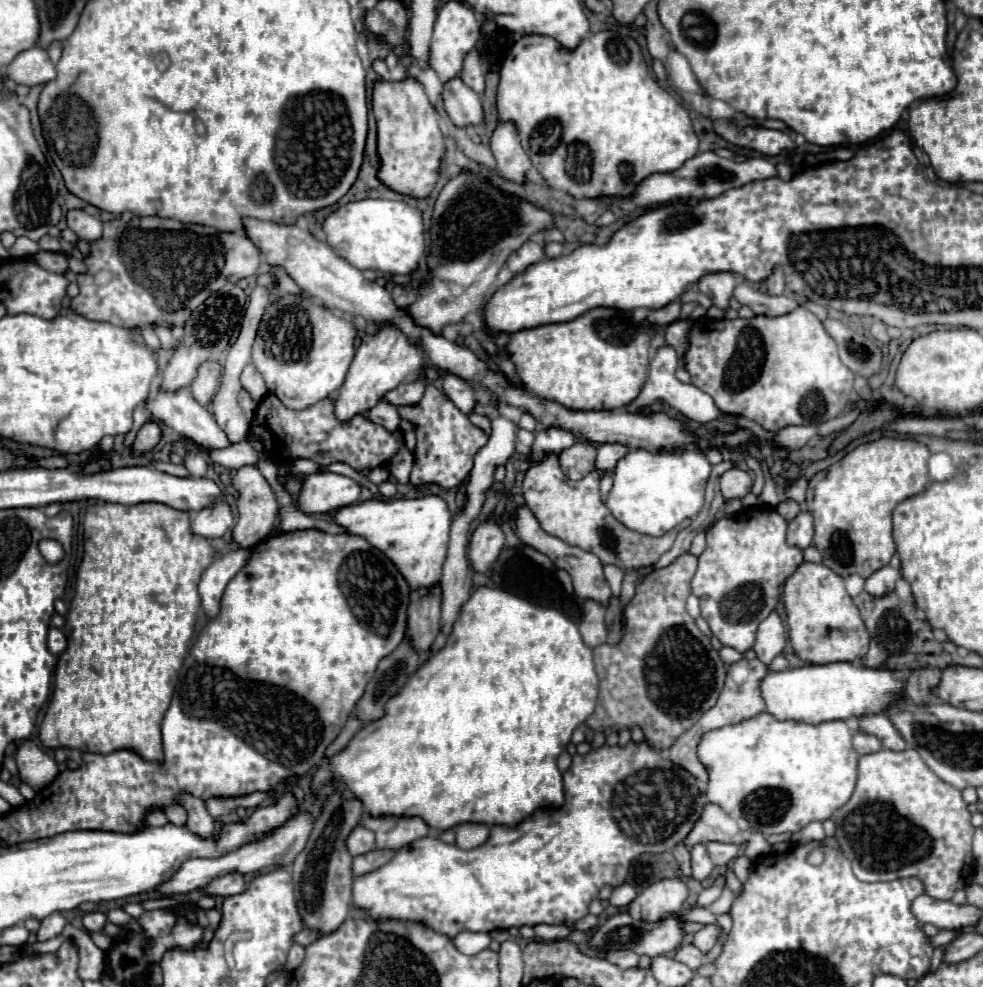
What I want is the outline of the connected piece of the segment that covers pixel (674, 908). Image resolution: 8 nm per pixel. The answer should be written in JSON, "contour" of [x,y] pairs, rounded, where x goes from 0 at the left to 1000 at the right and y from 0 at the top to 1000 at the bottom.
{"contour":[[[675,890],[661,896],[639,920],[647,932],[671,934],[684,926],[694,924],[698,910],[702,908],[700,898],[692,890]]]}

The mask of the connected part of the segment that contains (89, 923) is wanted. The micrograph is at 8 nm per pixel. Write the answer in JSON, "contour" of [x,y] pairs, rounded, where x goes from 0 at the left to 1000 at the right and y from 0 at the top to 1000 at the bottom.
{"contour":[[[92,924],[92,926],[85,926],[85,930],[83,930],[85,940],[92,942],[92,944],[102,944],[106,934],[108,934],[108,926],[106,924]]]}

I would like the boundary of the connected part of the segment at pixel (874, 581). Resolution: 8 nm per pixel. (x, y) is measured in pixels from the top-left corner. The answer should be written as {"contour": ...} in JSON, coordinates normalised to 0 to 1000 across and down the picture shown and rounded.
{"contour":[[[899,573],[891,578],[883,588],[881,588],[881,600],[887,602],[889,606],[897,606],[899,602],[905,602],[909,598],[911,588],[916,586],[916,578],[907,573]]]}

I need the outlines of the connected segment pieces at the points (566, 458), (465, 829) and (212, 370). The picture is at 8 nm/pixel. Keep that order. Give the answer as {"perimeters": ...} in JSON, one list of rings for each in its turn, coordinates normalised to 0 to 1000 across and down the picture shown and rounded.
{"perimeters":[[[[586,448],[578,456],[574,456],[568,462],[570,474],[580,486],[590,486],[598,478],[604,476],[604,464],[606,464],[606,452],[598,448]]],[[[468,835],[464,837],[464,855],[472,861],[490,857],[496,851],[498,839],[494,835]]],[[[212,365],[203,371],[201,381],[195,387],[193,395],[199,407],[203,407],[205,411],[212,411],[222,395],[222,389],[224,389],[224,369],[218,365]]]]}

